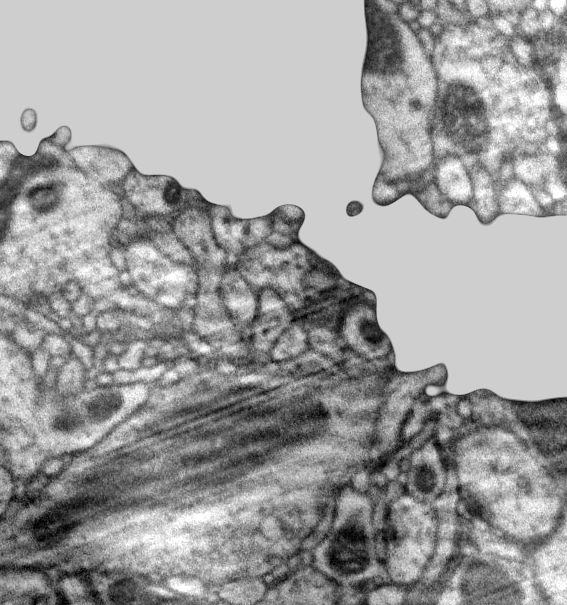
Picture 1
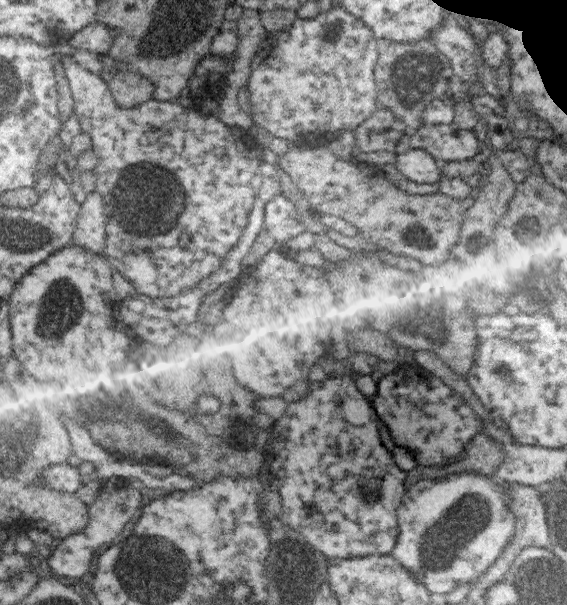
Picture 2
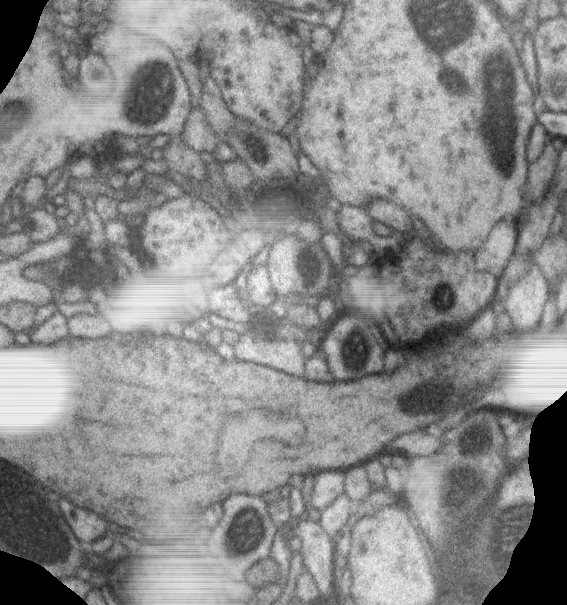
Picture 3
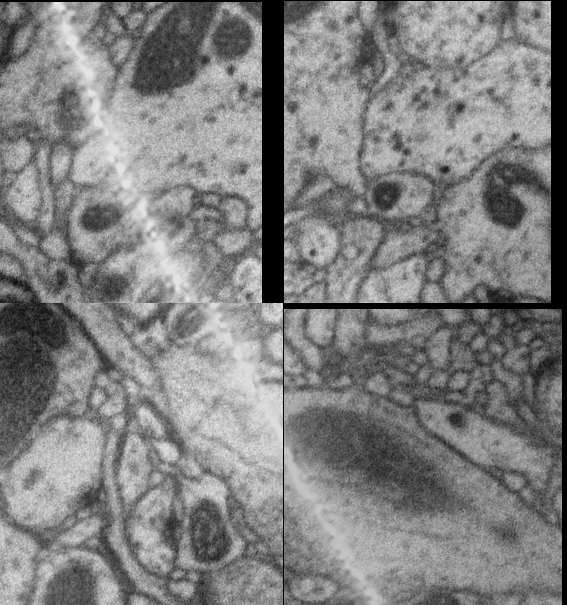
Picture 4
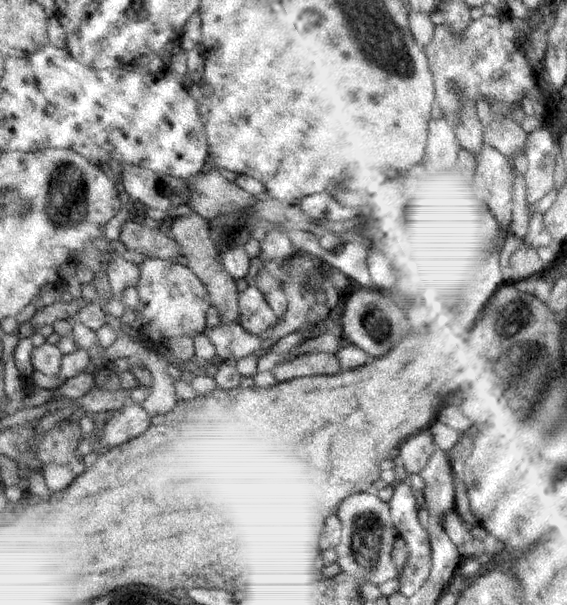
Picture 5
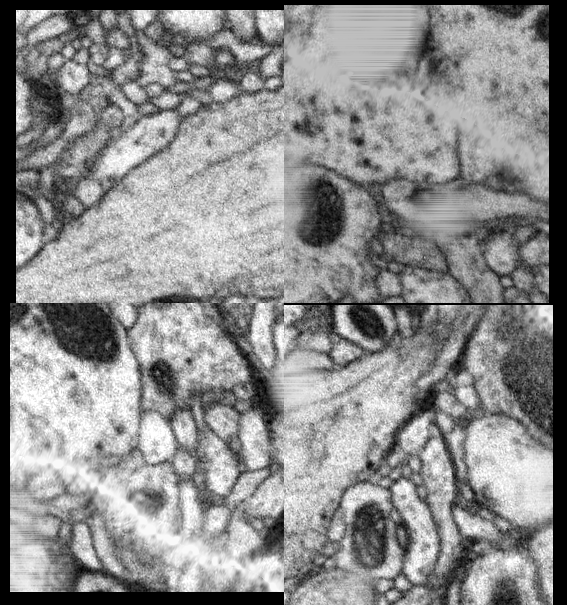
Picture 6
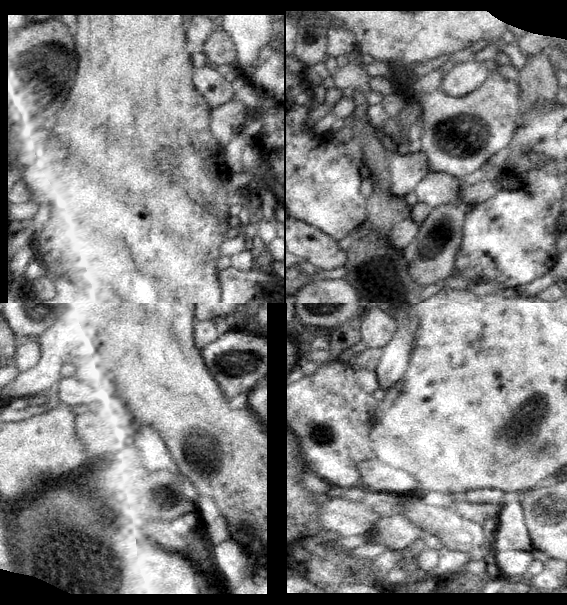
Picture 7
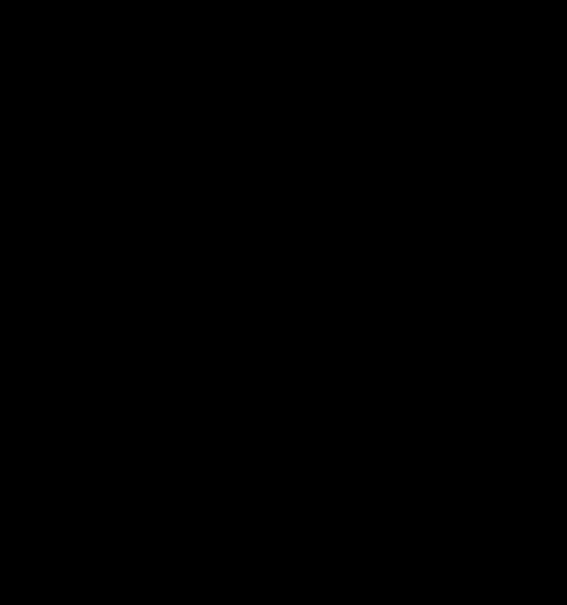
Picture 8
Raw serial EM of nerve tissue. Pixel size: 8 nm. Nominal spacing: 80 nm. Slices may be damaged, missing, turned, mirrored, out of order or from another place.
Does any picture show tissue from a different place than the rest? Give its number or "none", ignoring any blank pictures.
2

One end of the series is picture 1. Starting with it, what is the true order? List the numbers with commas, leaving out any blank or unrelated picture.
1, 4, 6, 5, 3, 7

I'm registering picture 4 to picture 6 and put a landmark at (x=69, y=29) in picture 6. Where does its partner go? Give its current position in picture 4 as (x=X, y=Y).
(x=521, y=314)

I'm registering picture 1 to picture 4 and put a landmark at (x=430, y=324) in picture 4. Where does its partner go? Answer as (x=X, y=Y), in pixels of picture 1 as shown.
(x=135, y=309)

